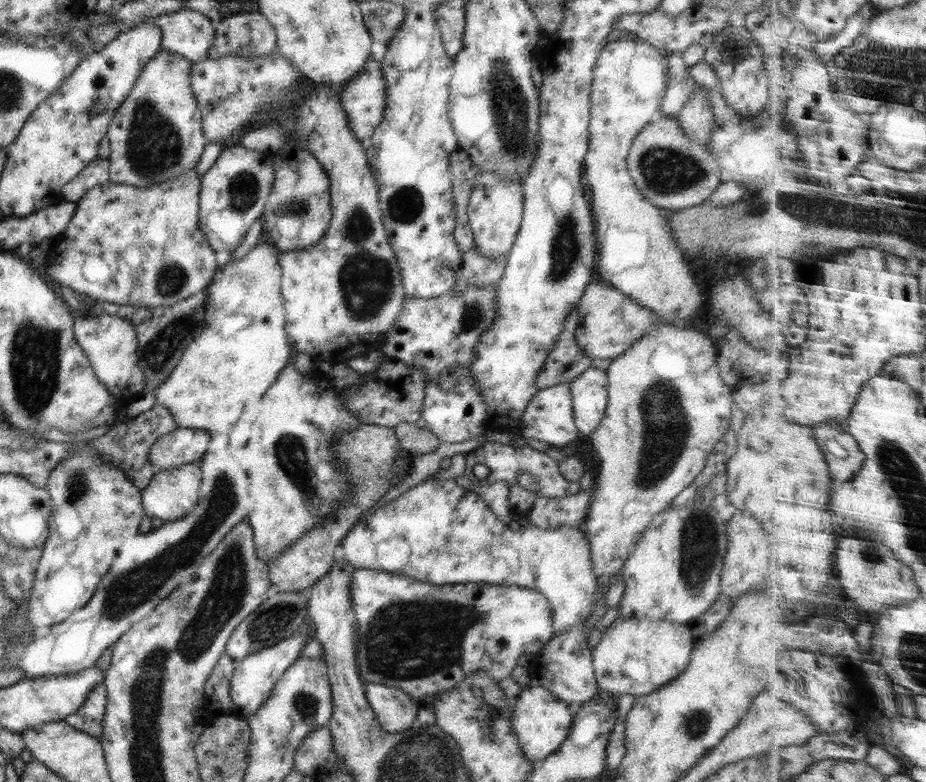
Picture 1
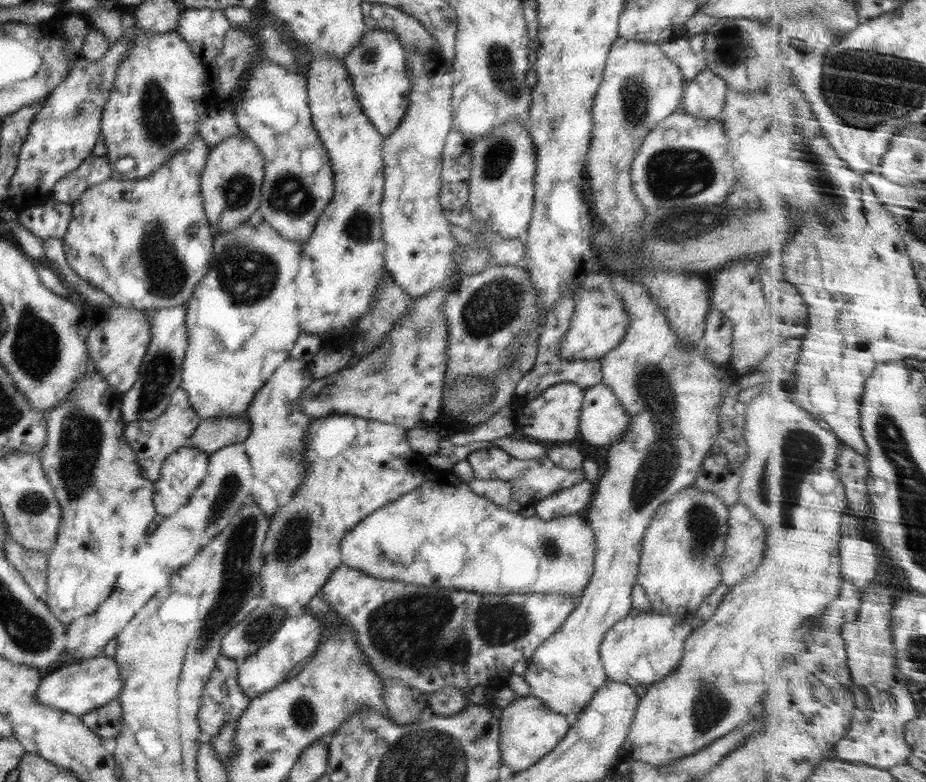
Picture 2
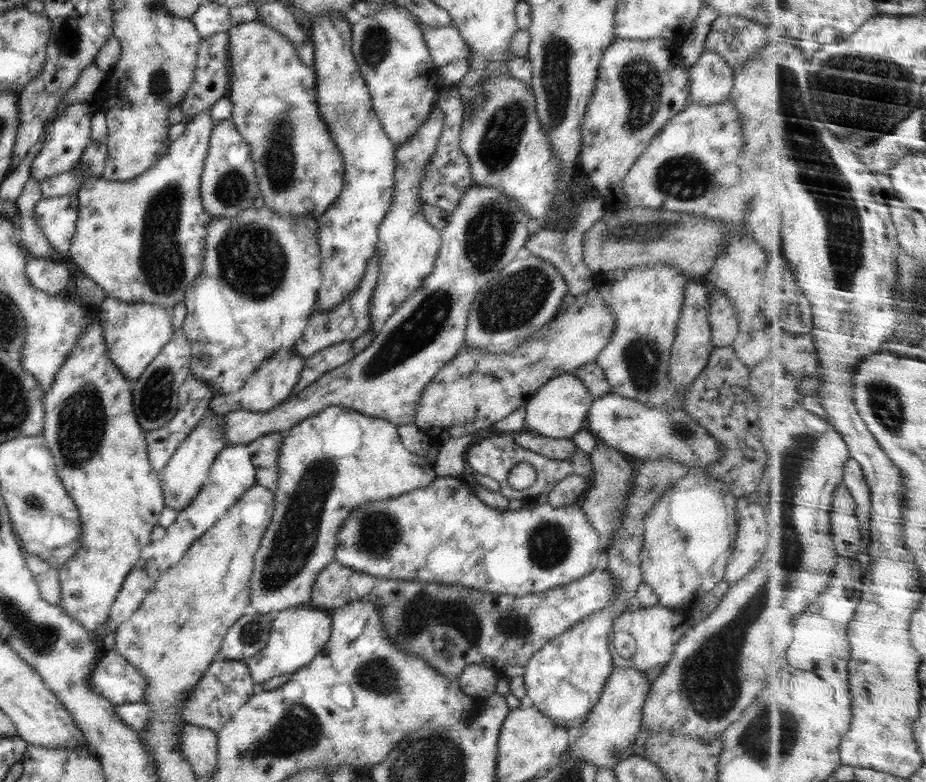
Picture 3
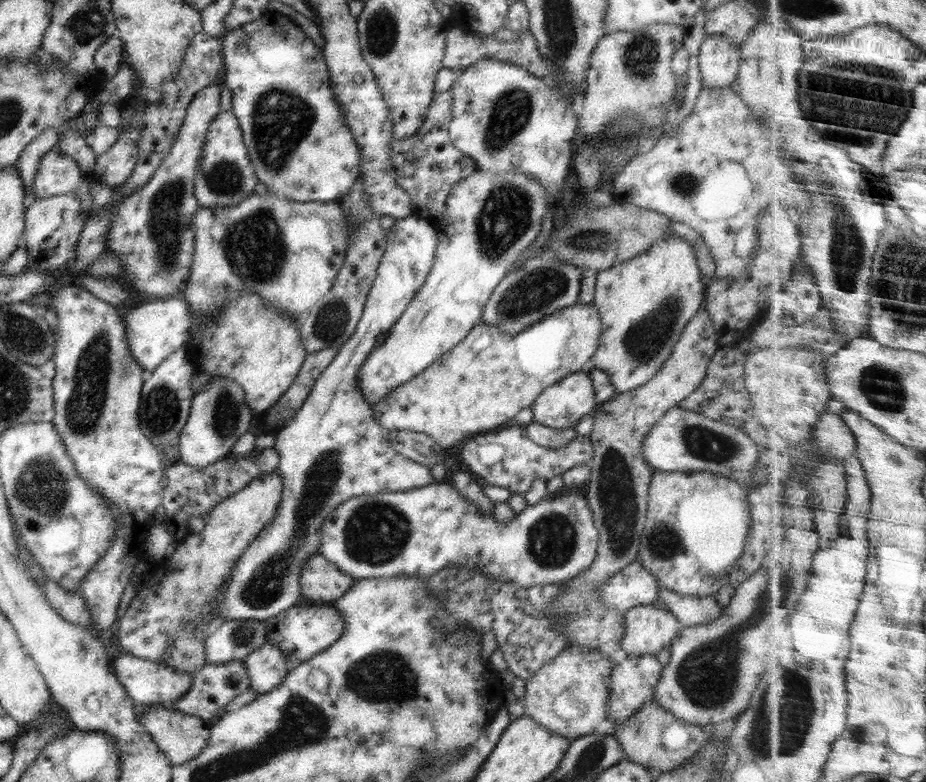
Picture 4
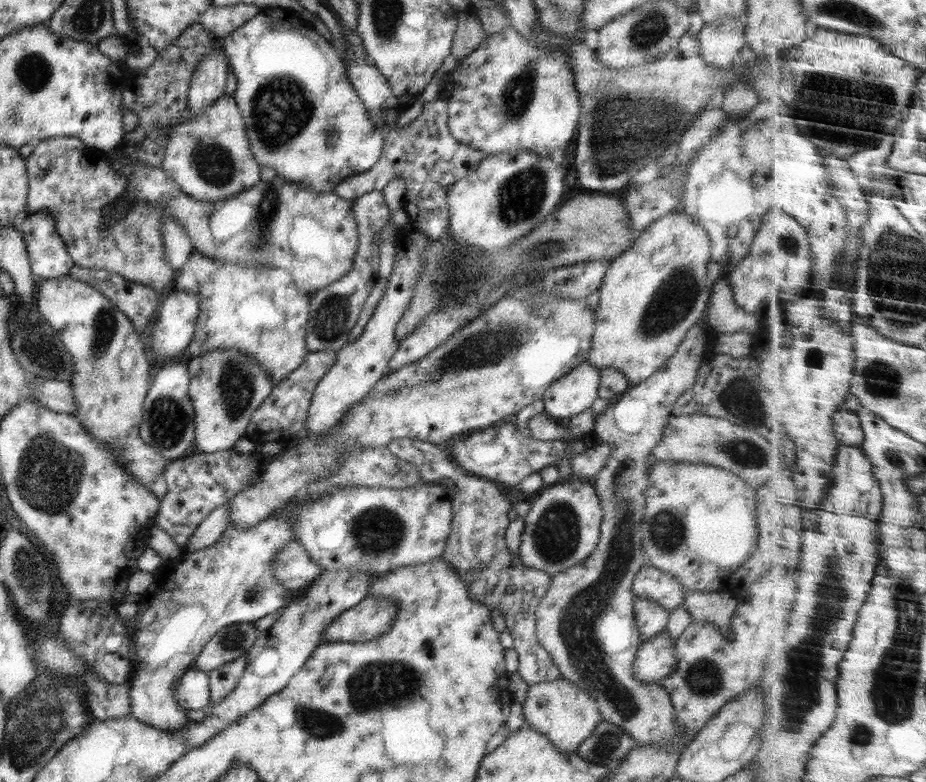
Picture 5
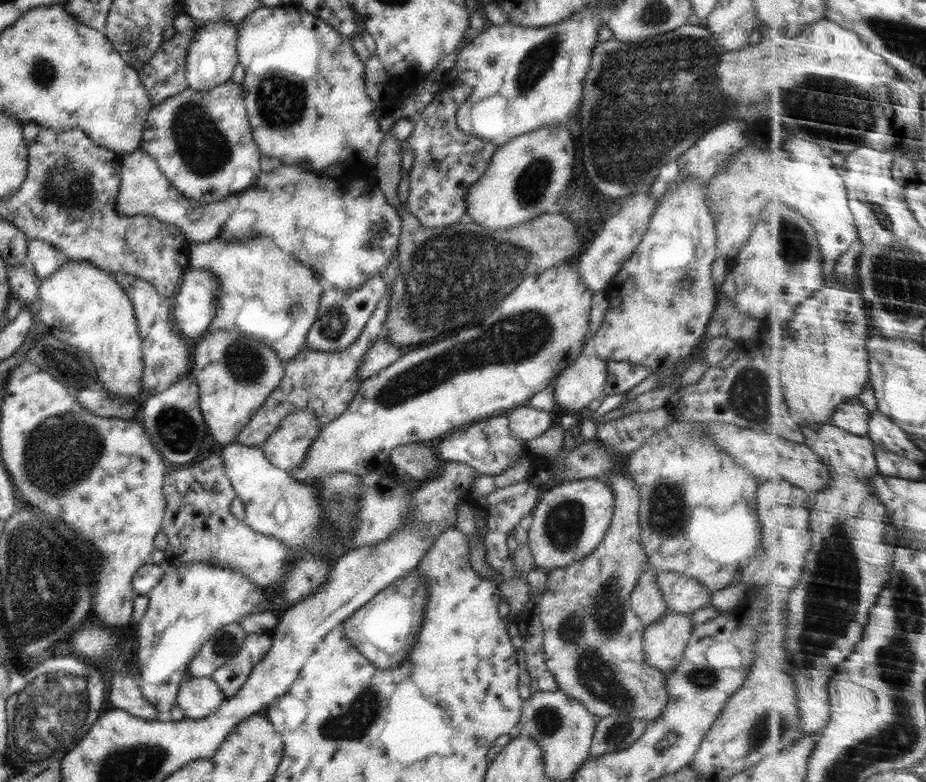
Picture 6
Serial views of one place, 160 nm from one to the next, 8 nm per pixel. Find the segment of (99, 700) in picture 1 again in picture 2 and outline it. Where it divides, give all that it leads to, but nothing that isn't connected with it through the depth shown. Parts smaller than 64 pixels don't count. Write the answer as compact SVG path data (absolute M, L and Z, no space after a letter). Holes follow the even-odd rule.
M110 700L102 707L80 716L81 721L100 738L114 738L121 731L122 707L118 700Z

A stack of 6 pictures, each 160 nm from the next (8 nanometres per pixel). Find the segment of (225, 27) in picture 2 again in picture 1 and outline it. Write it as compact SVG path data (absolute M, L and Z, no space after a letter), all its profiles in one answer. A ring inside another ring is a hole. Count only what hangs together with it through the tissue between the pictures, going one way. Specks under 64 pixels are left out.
M190 9L160 14L148 20L162 31L161 50L167 50L197 63L209 58L216 24L206 15Z

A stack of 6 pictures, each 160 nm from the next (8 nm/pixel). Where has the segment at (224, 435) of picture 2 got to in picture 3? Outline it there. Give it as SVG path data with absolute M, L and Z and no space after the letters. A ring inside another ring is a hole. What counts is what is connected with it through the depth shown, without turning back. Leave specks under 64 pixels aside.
M472 184L468 190L462 195L459 205L454 209L454 212L448 214L447 225L440 230L441 234L441 247L434 265L432 272L428 275L420 285L418 290L415 290L404 302L396 308L396 310L389 316L389 319L385 323L382 323L377 329L377 334L370 344L361 352L353 354L351 359L344 364L341 364L338 368L332 369L331 371L325 372L315 383L310 384L304 388L300 393L290 395L287 400L281 402L278 406L275 406L271 411L266 412L252 412L252 411L228 411L226 418L226 425L224 425L224 435L226 435L226 441L228 445L248 445L249 443L255 441L266 434L276 433L285 434L293 426L300 424L300 422L308 419L308 417L320 412L323 408L327 406L344 406L346 408L353 408L358 412L362 412L364 415L373 418L376 421L389 421L394 425L412 425L414 421L414 415L419 405L419 398L421 397L421 392L424 388L428 386L428 383L434 378L434 375L449 361L454 358L454 355L464 346L465 341L465 330L467 325L467 316L469 315L469 310L472 301L475 299L476 293L483 288L483 284L486 284L488 280L492 279L494 275L498 275L499 272L510 262L516 258L516 252L525 246L525 240L530 234L528 232L527 224L530 222L530 217L528 213L523 210L523 208L507 194L503 194L497 188L494 187L484 187L476 184Z

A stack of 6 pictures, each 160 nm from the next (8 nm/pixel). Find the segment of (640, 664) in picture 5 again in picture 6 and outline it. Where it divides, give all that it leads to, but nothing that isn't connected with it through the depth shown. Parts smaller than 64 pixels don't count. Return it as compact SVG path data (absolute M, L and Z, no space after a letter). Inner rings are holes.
M668 611L660 620L645 627L643 651L646 662L669 675L681 663L693 626L691 613Z

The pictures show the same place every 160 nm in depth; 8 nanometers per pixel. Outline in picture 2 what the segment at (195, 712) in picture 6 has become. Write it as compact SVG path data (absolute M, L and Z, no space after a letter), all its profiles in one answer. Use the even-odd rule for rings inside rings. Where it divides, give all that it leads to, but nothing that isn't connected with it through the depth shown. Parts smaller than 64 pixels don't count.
M103 653L88 660L65 663L48 673L43 673L35 695L40 705L81 716L108 704L110 700L120 698L123 686L124 681L121 679L117 662Z

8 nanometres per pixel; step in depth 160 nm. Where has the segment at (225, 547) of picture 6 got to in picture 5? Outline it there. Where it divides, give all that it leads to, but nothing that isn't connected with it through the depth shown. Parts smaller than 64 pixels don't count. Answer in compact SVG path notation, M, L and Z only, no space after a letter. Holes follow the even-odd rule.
M234 449L211 454L191 451L184 458L167 462L163 475L168 483L168 490L160 501L155 519L157 527L165 530L182 548L182 552L186 552L188 539L200 524L200 510L202 518L210 514L210 510L202 509L202 496L212 496L212 492L232 492L233 495L238 495L246 489L246 483L253 477L255 470L256 461L248 460L248 456L240 456ZM293 540L274 557L273 573L286 590L306 590L324 570L308 558L308 553L298 541Z

